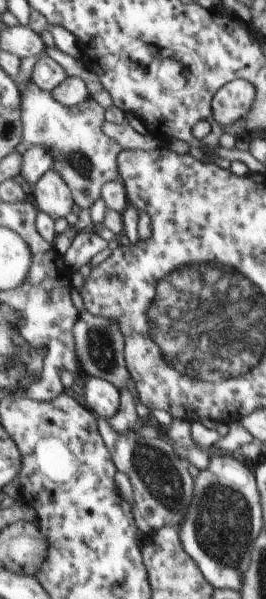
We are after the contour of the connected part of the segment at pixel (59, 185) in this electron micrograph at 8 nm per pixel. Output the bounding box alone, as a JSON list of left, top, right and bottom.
[30,169,75,221]

